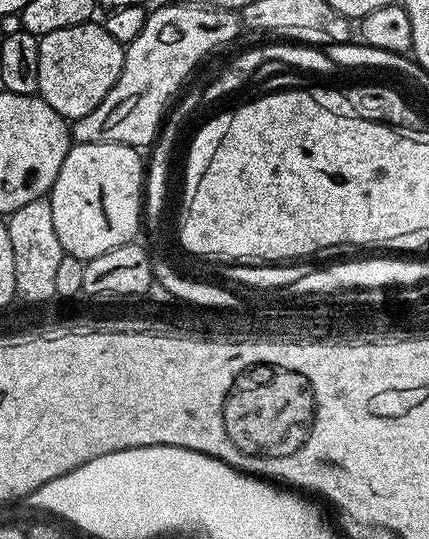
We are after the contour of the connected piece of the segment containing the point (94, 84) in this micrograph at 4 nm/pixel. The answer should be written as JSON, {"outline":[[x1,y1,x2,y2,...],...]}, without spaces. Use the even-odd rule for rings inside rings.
{"outline":[[90,22,79,26,67,26,63,30,51,30,51,34,40,37,37,45,39,46,39,82,37,83,36,95,51,106,66,120,72,122,91,114,103,98,107,98,107,90,115,86,119,74,123,70,125,61,125,45,120,44,100,23]]}

